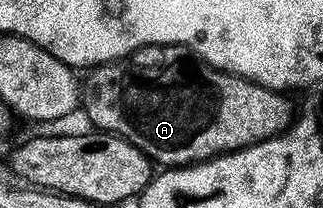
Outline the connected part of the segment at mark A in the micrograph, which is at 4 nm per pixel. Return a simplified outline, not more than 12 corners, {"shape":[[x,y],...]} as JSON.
{"shape":[[188,47],[91,70],[80,103],[166,169],[280,135],[281,91]]}

